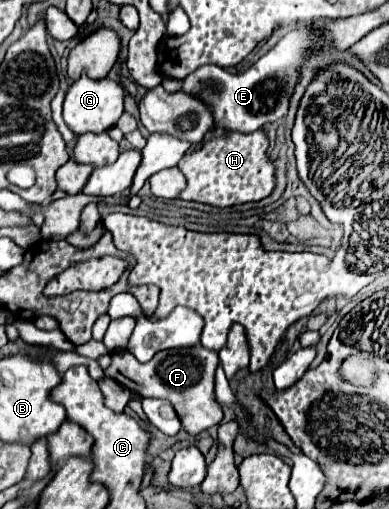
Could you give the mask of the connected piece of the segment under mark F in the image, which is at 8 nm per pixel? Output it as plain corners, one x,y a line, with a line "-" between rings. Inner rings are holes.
122,316
110,322
104,336
104,346
108,348
108,352
114,354
112,354
112,364
104,370
106,376
112,376
124,386
138,390
140,396
170,400
188,434
200,434
202,430
220,424
222,406
214,400
214,370
218,366
218,354
212,350
204,350
202,346
174,348
174,350
162,350
150,362
142,364
126,350
134,326
136,326
136,318
132,316

